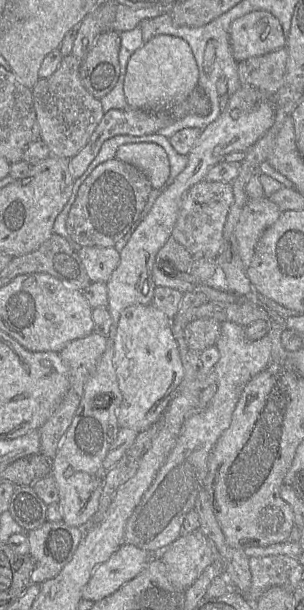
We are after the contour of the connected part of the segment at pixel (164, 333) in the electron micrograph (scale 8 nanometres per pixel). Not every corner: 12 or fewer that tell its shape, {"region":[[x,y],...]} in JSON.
{"region":[[128,306],[114,337],[120,428],[159,421],[184,379],[172,320]]}

